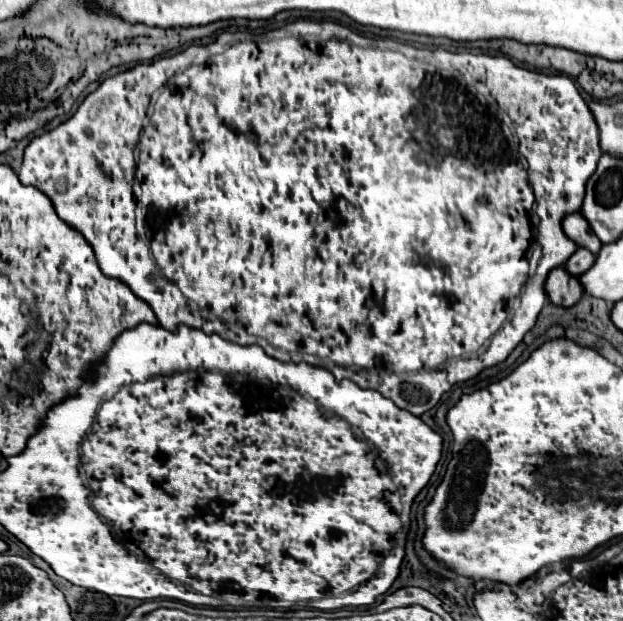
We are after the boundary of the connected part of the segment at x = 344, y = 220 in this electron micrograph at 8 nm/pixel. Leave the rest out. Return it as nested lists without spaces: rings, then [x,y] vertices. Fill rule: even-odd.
[[[297,19],[265,33],[224,31],[211,44],[191,44],[183,51],[163,57],[151,64],[139,64],[131,70],[103,80],[101,86],[83,100],[83,104],[67,122],[29,142],[29,146],[25,148],[23,166],[19,170],[19,180],[47,194],[59,218],[87,238],[87,242],[95,250],[103,274],[125,282],[141,300],[145,300],[151,306],[153,312],[159,310],[155,316],[163,328],[173,332],[175,328],[185,324],[189,328],[203,330],[205,334],[215,332],[221,338],[235,344],[257,344],[265,350],[265,354],[281,362],[307,362],[311,366],[323,366],[329,372],[333,372],[337,380],[347,378],[355,382],[359,388],[377,390],[385,398],[393,400],[399,408],[409,410],[415,416],[421,416],[423,412],[431,410],[455,382],[469,380],[477,376],[481,370],[503,362],[511,354],[511,350],[523,340],[523,336],[533,328],[543,304],[547,302],[547,274],[553,268],[563,266],[569,260],[569,256],[573,256],[573,252],[577,250],[577,244],[561,230],[561,220],[565,214],[577,212],[581,208],[585,184],[589,176],[595,172],[597,162],[603,154],[599,146],[599,128],[595,116],[569,76],[539,74],[515,66],[507,56],[491,56],[482,51],[453,53],[440,46],[439,49],[430,50],[395,39],[368,38],[328,19]],[[159,88],[163,90],[157,102],[153,104],[149,124],[143,128],[141,124],[143,120],[147,120],[147,114],[143,118],[143,112],[147,112],[151,94]],[[521,154],[529,162],[529,178],[527,170],[523,168]],[[191,172],[197,178],[195,184],[199,184],[195,186],[195,194],[187,194],[191,190]],[[59,178],[67,180],[65,192],[57,190]],[[135,178],[141,182],[143,190],[141,232],[147,232],[148,242],[145,238],[139,237],[135,228]],[[493,192],[497,192],[501,208],[493,208]],[[533,214],[538,218],[536,226],[532,223]],[[517,296],[521,296],[521,308],[513,310],[513,300]]]

